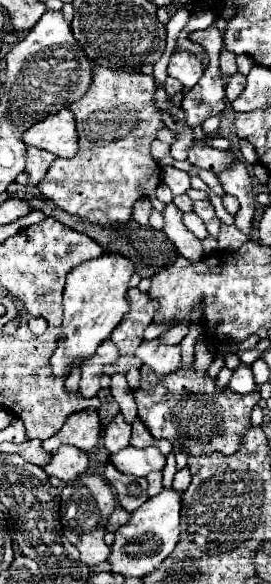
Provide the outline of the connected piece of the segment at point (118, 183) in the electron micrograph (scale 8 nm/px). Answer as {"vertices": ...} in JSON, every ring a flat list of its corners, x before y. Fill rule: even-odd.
{"vertices":[[93,66,89,94,69,104,77,124,79,150,69,160,53,162,37,186,41,196,93,224,127,222,135,200,153,196,161,182,161,168,149,152,157,130,163,128,153,94,151,76]]}

